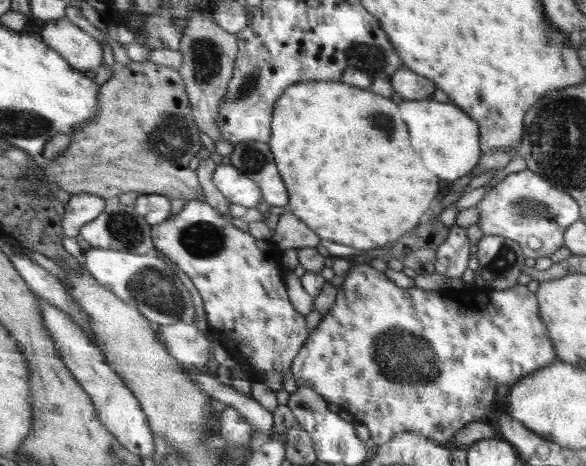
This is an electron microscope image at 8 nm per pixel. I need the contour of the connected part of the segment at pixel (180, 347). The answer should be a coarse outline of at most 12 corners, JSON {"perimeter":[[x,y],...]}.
{"perimeter":[[194,324],[156,325],[186,368],[207,366],[211,345]]}

